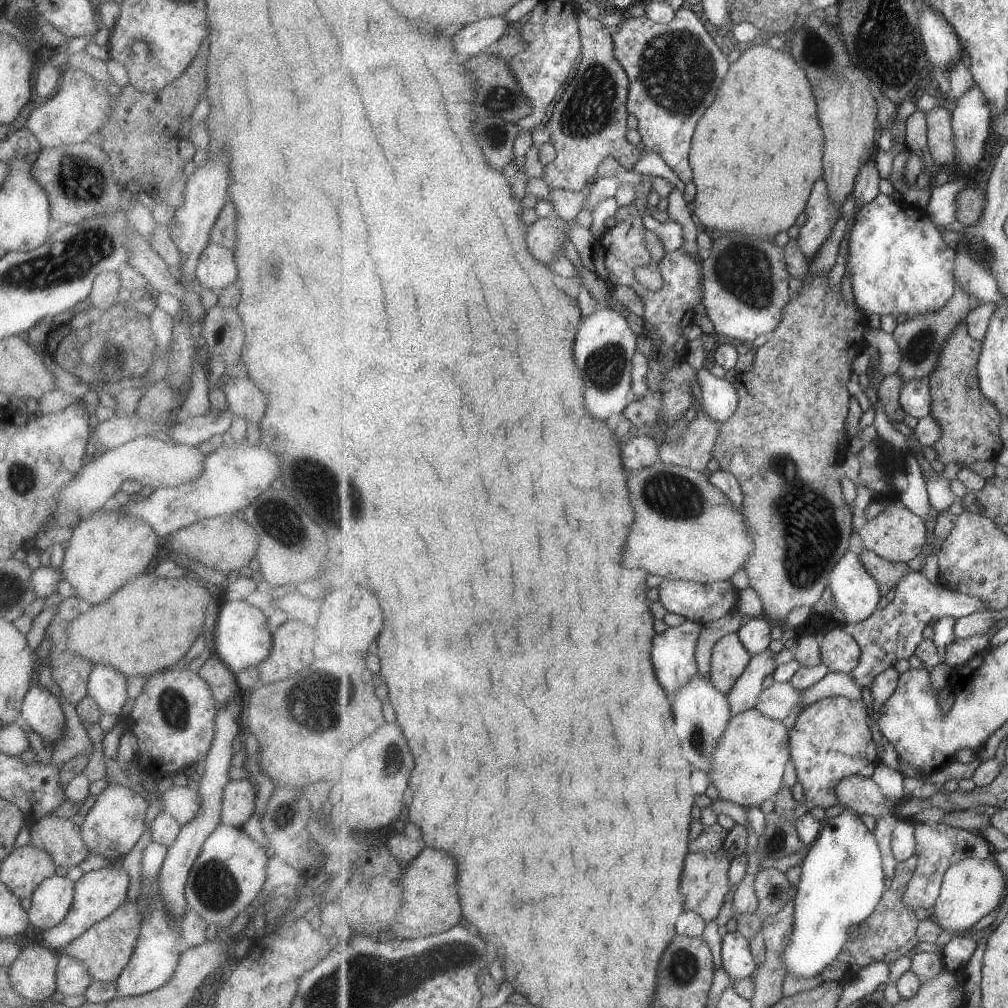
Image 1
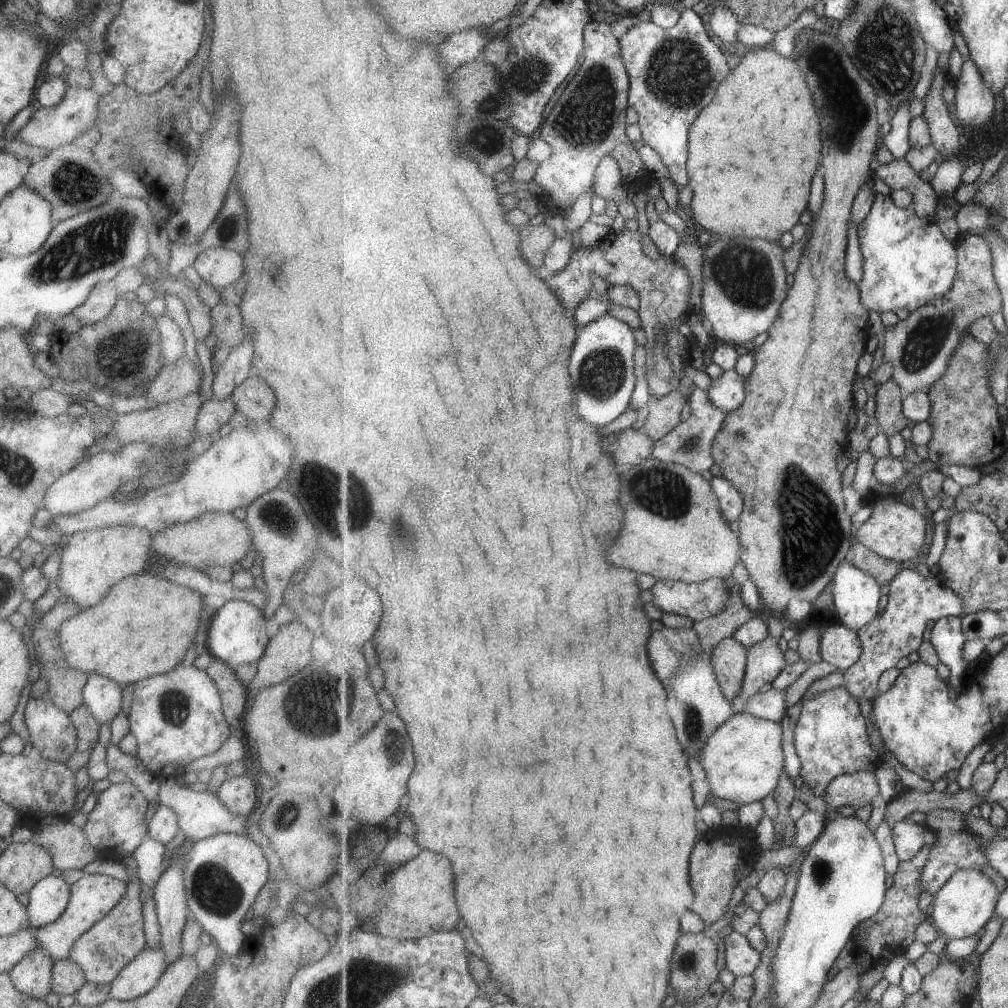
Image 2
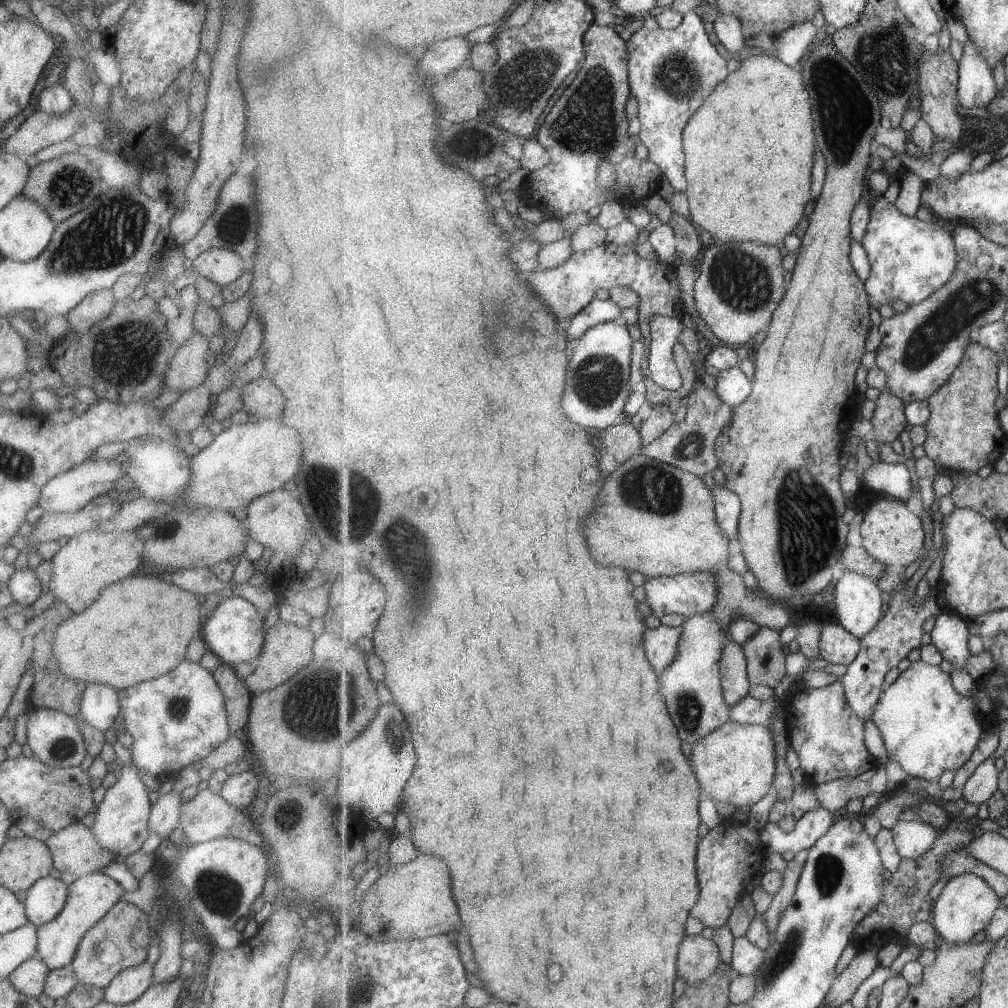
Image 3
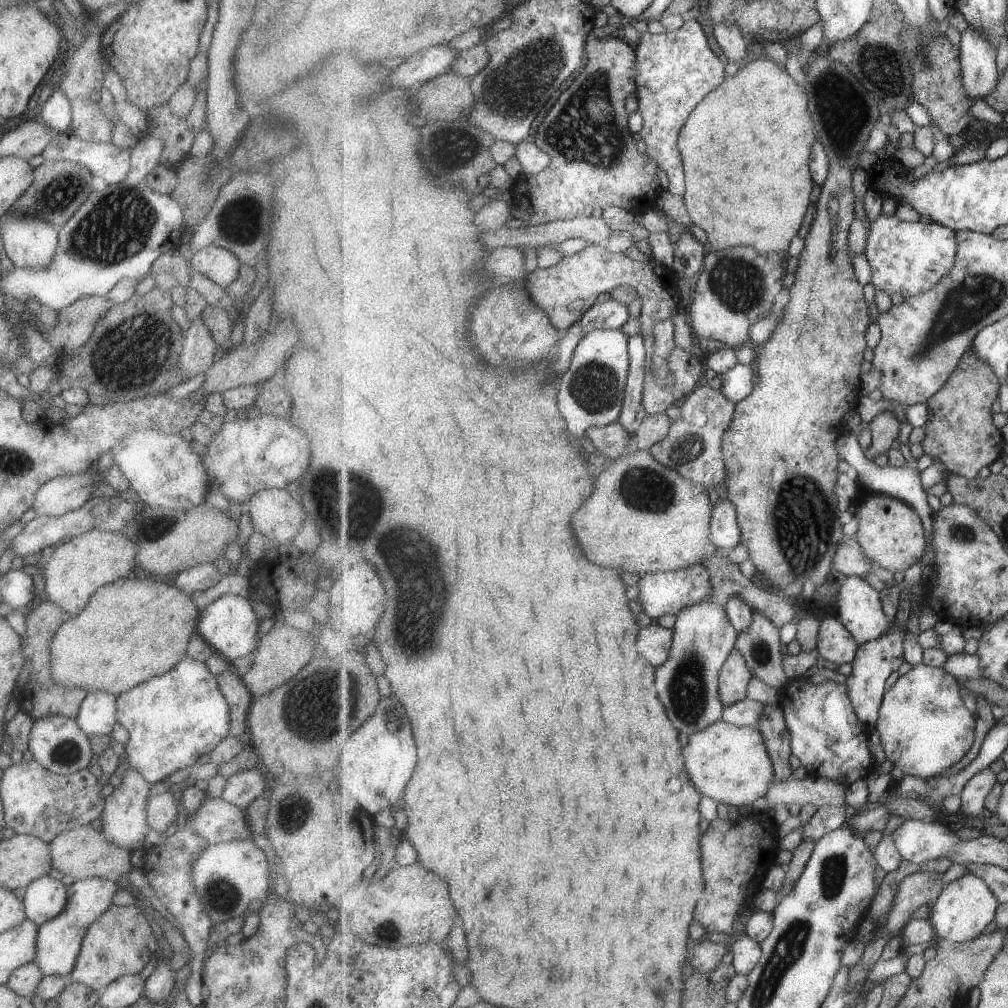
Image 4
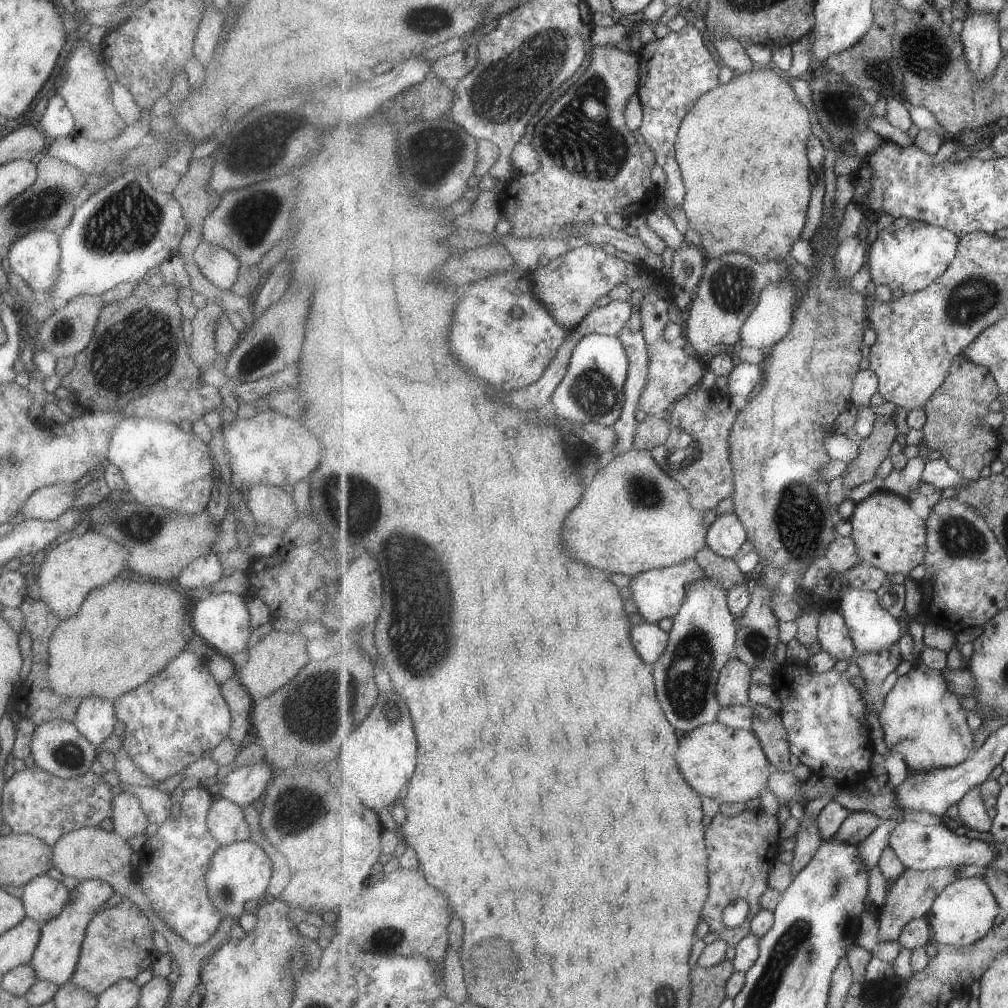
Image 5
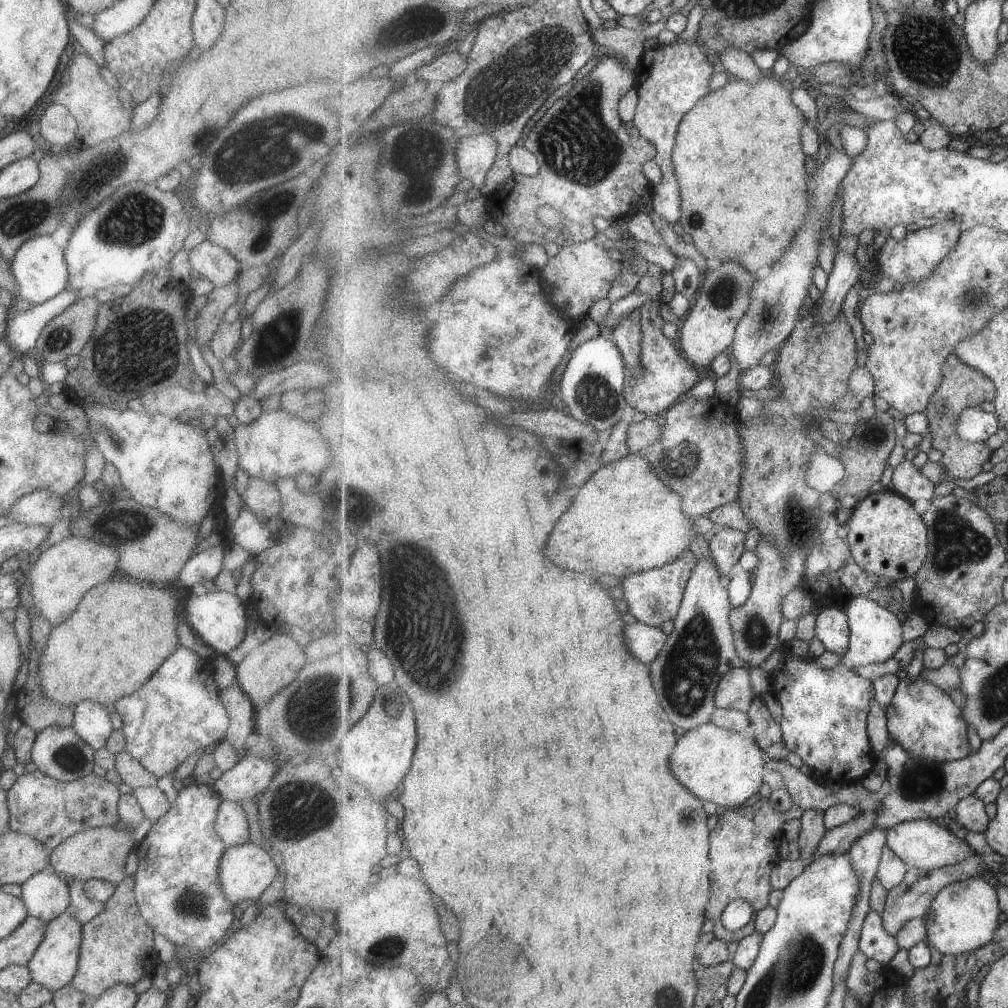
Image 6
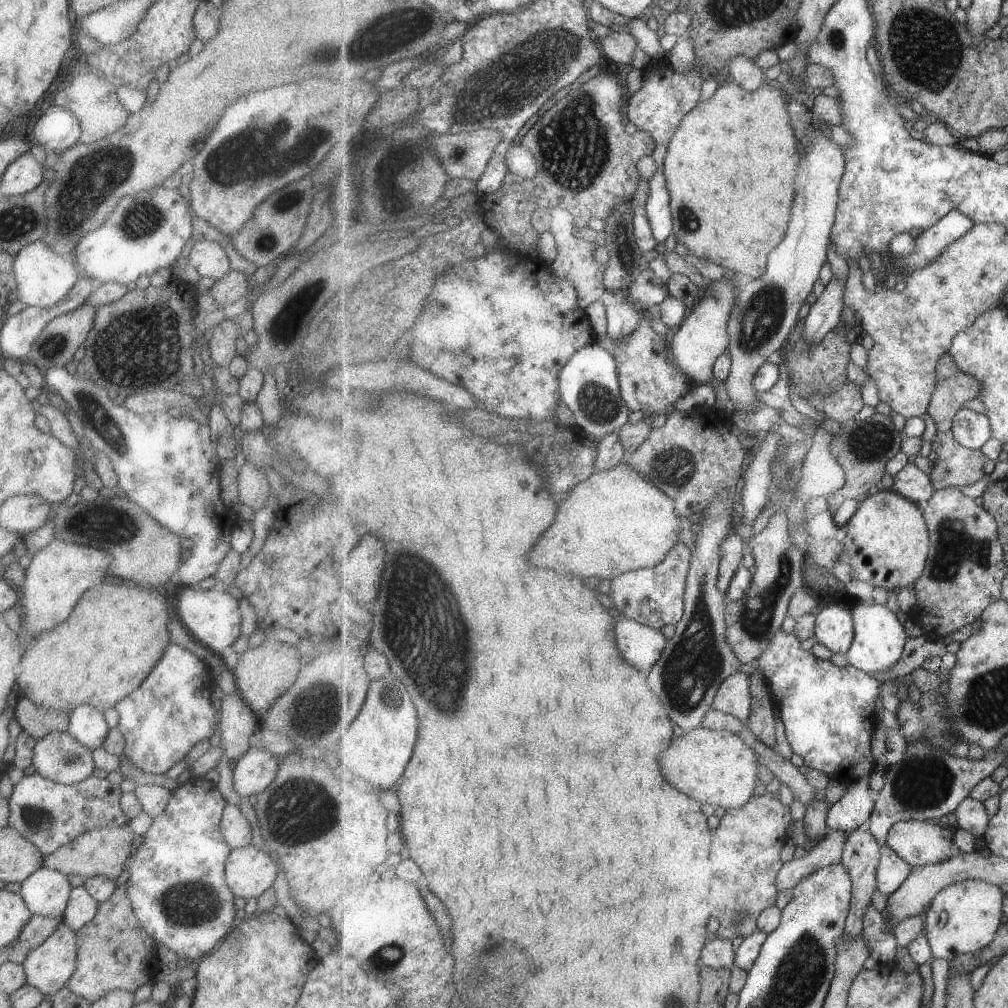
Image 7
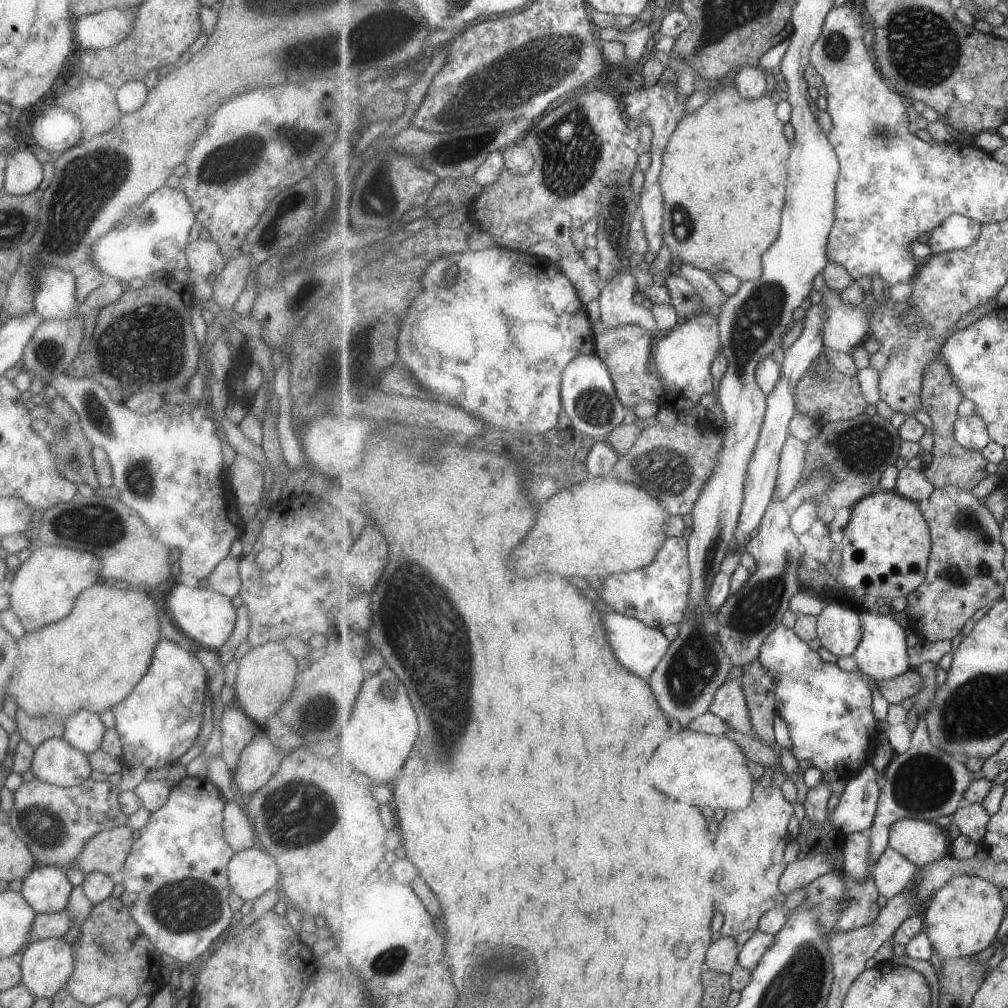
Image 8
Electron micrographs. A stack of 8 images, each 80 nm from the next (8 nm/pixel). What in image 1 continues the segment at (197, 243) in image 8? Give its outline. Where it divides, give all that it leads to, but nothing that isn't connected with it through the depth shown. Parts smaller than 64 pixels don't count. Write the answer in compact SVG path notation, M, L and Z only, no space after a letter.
M207 243L200 252L194 278L197 278L201 289L214 292L231 285L238 278L232 251L215 243Z

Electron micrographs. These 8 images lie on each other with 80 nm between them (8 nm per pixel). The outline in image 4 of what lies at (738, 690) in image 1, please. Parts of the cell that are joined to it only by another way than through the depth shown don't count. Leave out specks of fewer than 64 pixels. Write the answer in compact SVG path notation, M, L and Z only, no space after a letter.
M754 611L749 631L738 636L736 647L746 656L752 678L779 690L788 679L781 654L781 630L766 616Z

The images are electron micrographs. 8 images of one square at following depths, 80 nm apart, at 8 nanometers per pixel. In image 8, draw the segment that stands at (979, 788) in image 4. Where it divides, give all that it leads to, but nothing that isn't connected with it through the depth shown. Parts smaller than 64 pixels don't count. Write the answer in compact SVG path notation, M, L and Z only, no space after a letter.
M963 803L953 814L953 820L960 832L975 843L984 839L989 830L990 818L990 812L982 803Z

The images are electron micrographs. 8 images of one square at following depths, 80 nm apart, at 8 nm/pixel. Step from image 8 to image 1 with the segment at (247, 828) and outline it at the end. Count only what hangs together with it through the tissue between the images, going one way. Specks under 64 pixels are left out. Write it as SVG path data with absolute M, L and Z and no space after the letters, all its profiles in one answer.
M173 786L161 793L161 810L174 818L180 826L187 824L200 807L197 791L189 787Z

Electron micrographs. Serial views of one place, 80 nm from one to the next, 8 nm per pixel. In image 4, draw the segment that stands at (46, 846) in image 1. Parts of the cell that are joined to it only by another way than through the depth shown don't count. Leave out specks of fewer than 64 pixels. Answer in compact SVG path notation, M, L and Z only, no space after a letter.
M88 825L60 832L48 845L51 866L63 876L71 876L75 881L87 877L103 877L115 881L116 885L122 888L121 878L123 875L127 875L130 870L130 852L108 843L98 830Z

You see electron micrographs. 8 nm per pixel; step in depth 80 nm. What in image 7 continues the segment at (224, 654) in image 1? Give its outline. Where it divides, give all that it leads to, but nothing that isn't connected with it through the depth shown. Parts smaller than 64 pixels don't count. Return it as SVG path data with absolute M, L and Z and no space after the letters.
M181 585L178 589L176 612L189 635L212 654L221 656L228 651L239 636L240 618L235 598L225 590L214 588L202 590L194 586Z

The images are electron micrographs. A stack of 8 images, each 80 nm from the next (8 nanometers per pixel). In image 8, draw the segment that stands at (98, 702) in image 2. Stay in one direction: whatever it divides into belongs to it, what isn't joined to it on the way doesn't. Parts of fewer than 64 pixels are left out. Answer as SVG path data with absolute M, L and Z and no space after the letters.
M85 709L72 712L64 718L64 731L61 737L85 754L99 749L106 728L103 727L98 715Z

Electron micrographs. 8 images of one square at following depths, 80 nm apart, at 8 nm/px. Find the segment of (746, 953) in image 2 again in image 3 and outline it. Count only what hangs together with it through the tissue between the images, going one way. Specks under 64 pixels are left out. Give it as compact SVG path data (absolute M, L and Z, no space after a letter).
M744 937L733 938L731 966L736 975L754 975L765 960L766 952L760 949L751 939Z

